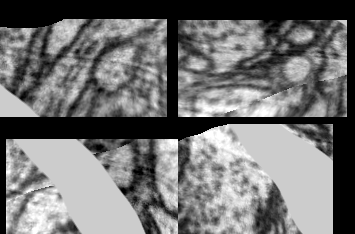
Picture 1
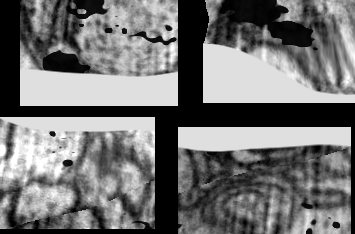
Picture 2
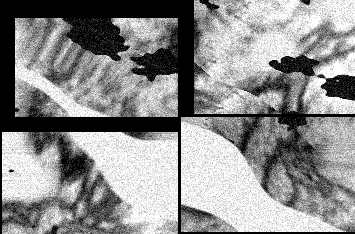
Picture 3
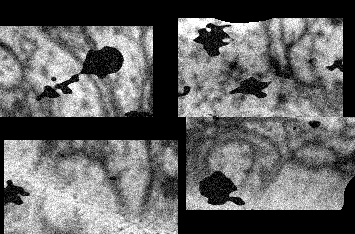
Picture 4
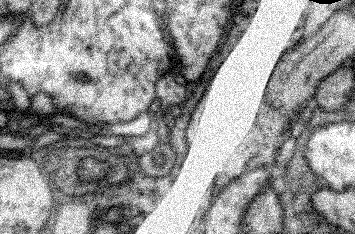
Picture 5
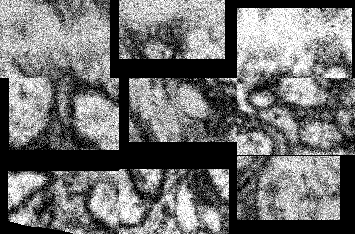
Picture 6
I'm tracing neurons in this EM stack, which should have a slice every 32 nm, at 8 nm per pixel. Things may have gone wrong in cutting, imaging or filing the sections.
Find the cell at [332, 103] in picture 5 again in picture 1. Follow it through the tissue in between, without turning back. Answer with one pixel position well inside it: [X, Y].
[118, 64]

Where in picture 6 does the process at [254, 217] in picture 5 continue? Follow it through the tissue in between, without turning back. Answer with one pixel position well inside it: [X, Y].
[105, 205]

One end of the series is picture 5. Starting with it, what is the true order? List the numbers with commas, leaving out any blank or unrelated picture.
5, 2, 4, 3, 6, 1

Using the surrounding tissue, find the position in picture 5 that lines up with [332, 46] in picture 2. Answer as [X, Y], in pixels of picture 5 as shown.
[293, 117]

